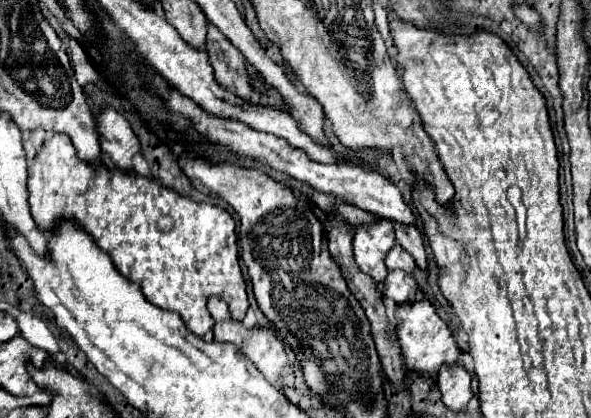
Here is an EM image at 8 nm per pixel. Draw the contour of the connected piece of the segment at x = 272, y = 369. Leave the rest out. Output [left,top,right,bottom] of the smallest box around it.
[207,297,293,389]

